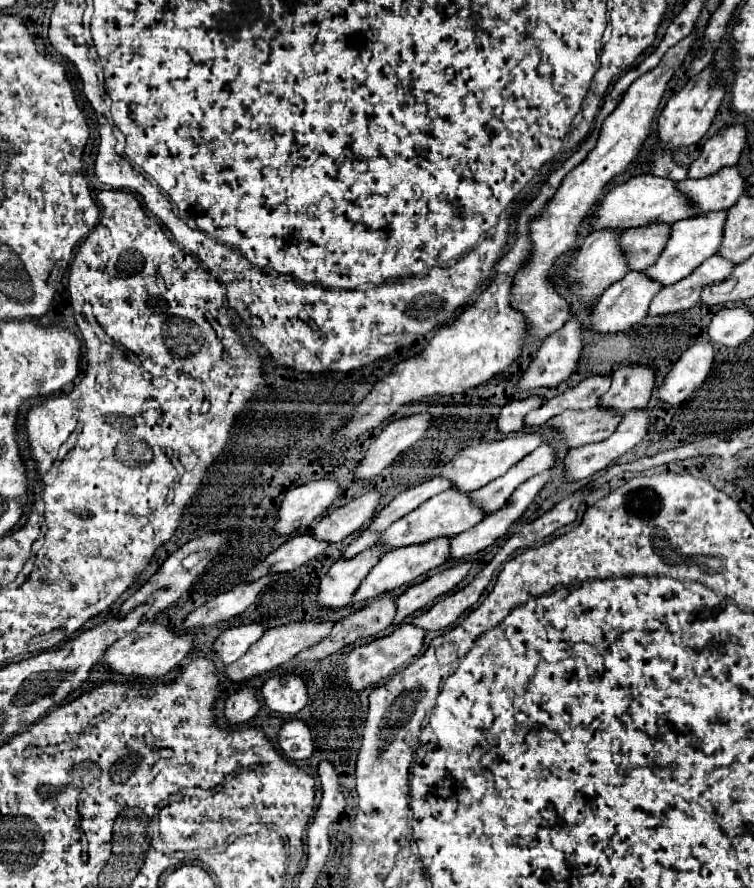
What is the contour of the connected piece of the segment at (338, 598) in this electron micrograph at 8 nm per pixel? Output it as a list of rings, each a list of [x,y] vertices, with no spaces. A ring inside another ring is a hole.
[[[375,548],[361,552],[361,556],[355,556],[355,560],[335,562],[325,574],[323,582],[319,582],[315,604],[327,610],[339,610],[347,606],[351,596],[355,594],[355,588],[359,588],[367,572],[377,562],[379,562],[379,552],[375,552]]]

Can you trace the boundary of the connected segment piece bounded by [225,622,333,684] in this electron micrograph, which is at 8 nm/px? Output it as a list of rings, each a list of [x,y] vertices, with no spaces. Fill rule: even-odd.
[[[293,622],[293,624],[281,626],[281,628],[271,628],[247,650],[247,654],[243,658],[239,658],[235,664],[229,664],[225,668],[225,678],[233,684],[241,684],[255,676],[271,672],[271,670],[279,668],[281,664],[289,662],[301,650],[307,650],[307,648],[319,644],[321,640],[325,640],[329,636],[331,628],[333,628],[333,622]]]

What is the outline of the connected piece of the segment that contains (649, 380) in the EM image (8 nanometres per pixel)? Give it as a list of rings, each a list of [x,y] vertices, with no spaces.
[[[623,366],[613,372],[611,388],[599,398],[599,406],[625,414],[629,410],[645,408],[655,382],[655,368],[651,366]]]

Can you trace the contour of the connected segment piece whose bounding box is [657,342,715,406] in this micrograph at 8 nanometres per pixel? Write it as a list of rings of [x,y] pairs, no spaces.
[[[697,342],[687,348],[657,388],[657,398],[669,406],[679,406],[707,378],[713,366],[713,356],[711,342]]]

